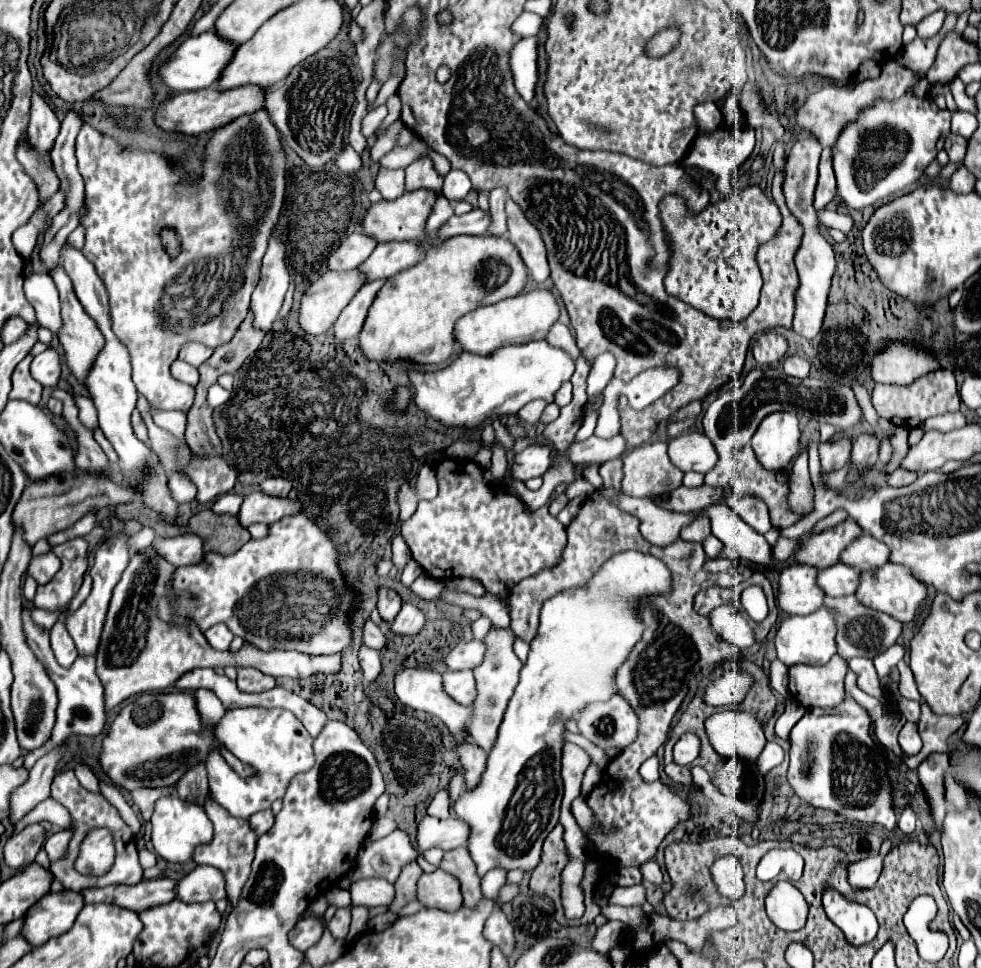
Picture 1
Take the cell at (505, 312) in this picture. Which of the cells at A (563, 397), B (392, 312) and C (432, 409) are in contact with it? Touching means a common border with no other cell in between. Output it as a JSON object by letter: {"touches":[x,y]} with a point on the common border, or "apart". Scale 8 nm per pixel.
{"A":"apart","B":{"touches":[479,307]},"C":{"touches":[500,347]}}

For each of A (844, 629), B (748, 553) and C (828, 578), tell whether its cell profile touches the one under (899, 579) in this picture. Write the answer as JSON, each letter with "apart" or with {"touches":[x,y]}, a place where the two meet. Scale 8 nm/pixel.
{"A":{"touches":[877,610]},"B":"apart","C":{"touches":[856,583]}}

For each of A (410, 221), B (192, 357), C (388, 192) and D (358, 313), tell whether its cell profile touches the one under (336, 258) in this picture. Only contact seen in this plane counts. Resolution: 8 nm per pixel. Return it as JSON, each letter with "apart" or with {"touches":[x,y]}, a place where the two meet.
{"A":{"touches":[367,235]},"B":"apart","C":"apart","D":"apart"}

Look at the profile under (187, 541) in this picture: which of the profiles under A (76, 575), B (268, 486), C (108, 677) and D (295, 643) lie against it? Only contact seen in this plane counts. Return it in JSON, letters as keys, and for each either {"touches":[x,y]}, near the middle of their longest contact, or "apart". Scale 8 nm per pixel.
{"A":"apart","B":"apart","C":{"touches":[163,557]},"D":{"touches":[191,563]}}

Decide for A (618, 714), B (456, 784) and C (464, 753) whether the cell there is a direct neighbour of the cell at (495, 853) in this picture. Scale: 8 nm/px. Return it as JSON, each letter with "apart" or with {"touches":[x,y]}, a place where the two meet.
{"A":{"touches":[591,702]},"B":{"touches":[458,798]},"C":{"touches":[480,774]}}

